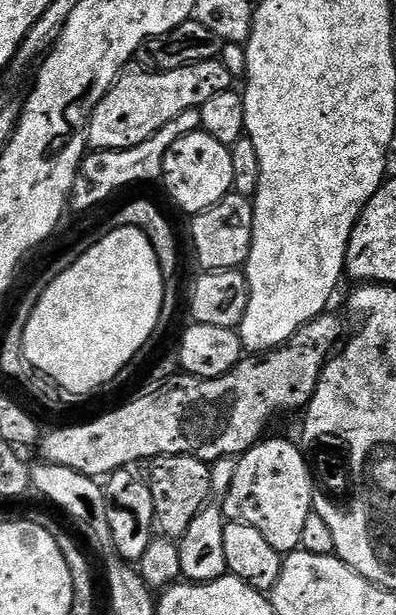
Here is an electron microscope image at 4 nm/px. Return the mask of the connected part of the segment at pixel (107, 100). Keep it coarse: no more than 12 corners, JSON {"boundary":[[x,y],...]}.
{"boundary":[[222,58],[120,74],[87,127],[91,151],[141,145],[233,87]]}

